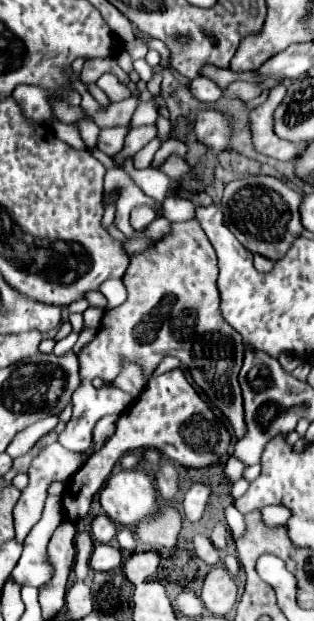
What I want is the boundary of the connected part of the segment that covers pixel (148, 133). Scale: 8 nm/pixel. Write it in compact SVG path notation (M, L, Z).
M153 125L153 127L131 129L129 135L125 137L125 147L123 147L123 151L119 151L119 153L113 157L115 165L117 165L117 167L123 167L123 165L125 165L125 159L127 159L127 157L133 157L133 155L135 155L139 149L143 149L155 135L157 135L157 127L155 127L155 125Z

